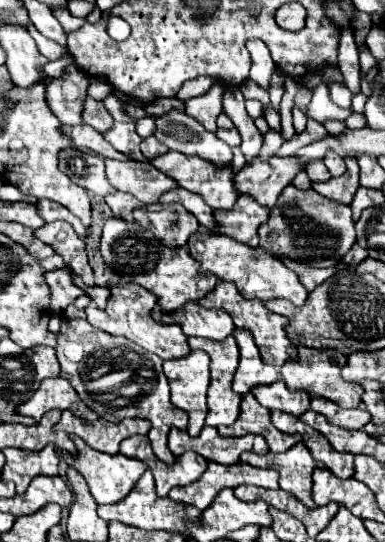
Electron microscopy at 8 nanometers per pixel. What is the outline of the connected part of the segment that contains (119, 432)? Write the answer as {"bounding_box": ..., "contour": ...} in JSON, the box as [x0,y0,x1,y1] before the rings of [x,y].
{"bounding_box":[54,410,150,454],"contour":[[[66,410],[66,412],[62,412],[62,420],[54,428],[80,436],[94,450],[100,450],[106,454],[116,454],[118,446],[124,438],[134,436],[134,434],[148,434],[150,422],[142,420],[142,418],[126,418],[118,424],[108,422],[104,418],[98,418],[96,422],[88,422],[84,418],[78,418],[70,410]]]}

